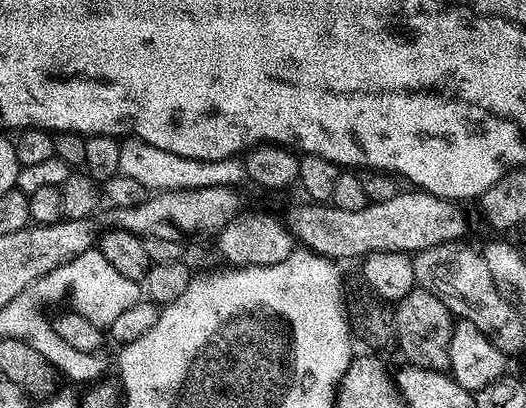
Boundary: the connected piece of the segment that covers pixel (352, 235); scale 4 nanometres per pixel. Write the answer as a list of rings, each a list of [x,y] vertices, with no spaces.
[[[399,190],[388,202],[367,202],[364,210],[340,210],[322,202],[306,202],[288,219],[294,239],[303,249],[327,256],[335,262],[353,256],[365,258],[371,252],[417,254],[441,244],[453,244],[458,232],[454,225],[455,201],[441,200],[430,192]]]

